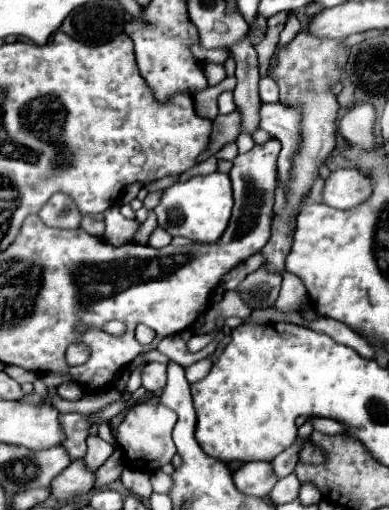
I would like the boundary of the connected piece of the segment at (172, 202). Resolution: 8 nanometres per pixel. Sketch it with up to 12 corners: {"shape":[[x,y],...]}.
{"shape":[[213,172],[167,188],[155,208],[171,236],[217,242],[233,208]]}

